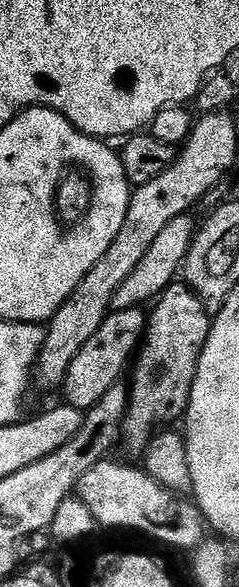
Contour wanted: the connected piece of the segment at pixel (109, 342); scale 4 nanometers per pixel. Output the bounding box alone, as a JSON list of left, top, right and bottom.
[62,307,146,413]

